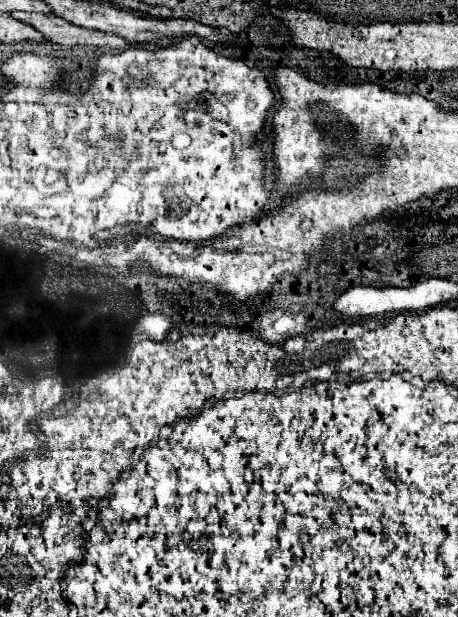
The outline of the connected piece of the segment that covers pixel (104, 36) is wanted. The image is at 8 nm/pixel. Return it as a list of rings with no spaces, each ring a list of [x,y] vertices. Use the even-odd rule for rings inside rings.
[[[12,11],[10,15],[12,15],[14,19],[26,23],[26,25],[30,25],[30,27],[34,27],[36,31],[40,31],[48,41],[60,43],[60,45],[64,45],[64,47],[82,45],[82,47],[94,47],[94,49],[98,49],[98,47],[106,47],[106,49],[126,49],[128,45],[134,45],[134,43],[128,43],[128,41],[124,41],[122,37],[112,35],[112,33],[102,33],[102,31],[90,31],[90,29],[76,27],[76,25],[72,25],[72,23],[68,23],[68,21],[60,19],[60,17],[56,17],[54,13],[24,13],[24,11]]]

